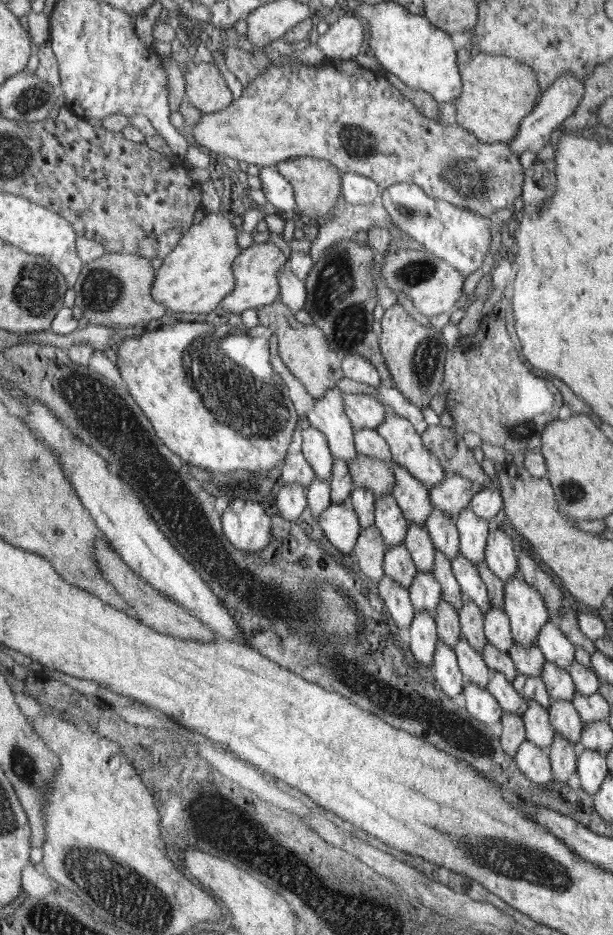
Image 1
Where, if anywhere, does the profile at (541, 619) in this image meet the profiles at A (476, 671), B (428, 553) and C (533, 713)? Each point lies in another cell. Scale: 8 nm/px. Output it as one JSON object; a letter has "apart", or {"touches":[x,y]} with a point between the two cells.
{"A":"apart","B":"apart","C":"apart"}

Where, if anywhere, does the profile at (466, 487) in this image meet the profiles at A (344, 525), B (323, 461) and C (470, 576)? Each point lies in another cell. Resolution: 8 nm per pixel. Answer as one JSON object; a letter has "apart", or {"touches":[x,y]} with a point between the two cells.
{"A":"apart","B":"apart","C":"apart"}

